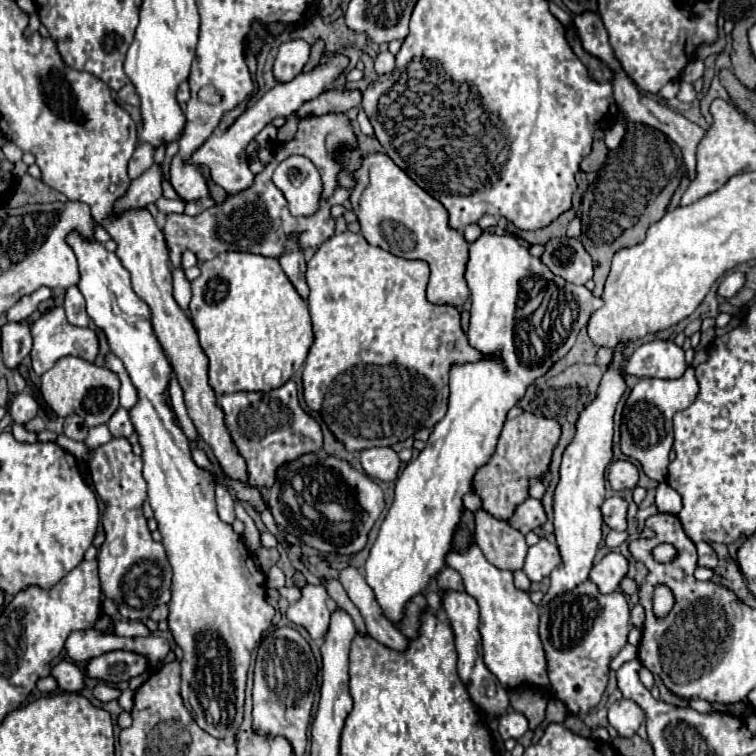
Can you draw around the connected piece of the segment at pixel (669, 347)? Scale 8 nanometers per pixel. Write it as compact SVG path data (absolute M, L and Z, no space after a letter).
M669 340L641 344L625 366L625 374L639 378L681 378L685 370L687 362L683 350Z

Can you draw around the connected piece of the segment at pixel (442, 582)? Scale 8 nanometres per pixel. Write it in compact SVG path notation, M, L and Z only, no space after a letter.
M445 566L441 572L439 572L439 576L437 576L437 584L439 584L439 590L441 592L463 592L465 588L463 588L463 582L461 582L461 576L453 570L453 568L449 568L449 566Z

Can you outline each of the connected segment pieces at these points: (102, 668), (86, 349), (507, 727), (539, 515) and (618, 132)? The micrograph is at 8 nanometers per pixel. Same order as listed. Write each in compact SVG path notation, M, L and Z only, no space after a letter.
M113 650L89 660L87 674L91 678L117 684L117 682L129 682L133 676L147 672L147 668L149 668L149 660L143 654Z
M51 308L47 314L43 314L31 328L33 334L33 350L31 350L31 358L33 358L33 370L37 374L47 372L59 358L63 356L79 356L85 358L89 362L95 360L97 352L99 352L99 344L97 344L97 332L89 330L89 328L77 328L71 326L65 318L65 310L63 308Z
M507 712L499 718L499 734L503 740L521 738L527 732L527 718L521 712Z
M529 498L525 500L523 504L517 506L513 518L509 520L509 524L513 528L517 528L521 534L527 534L539 526L543 526L547 520L547 514L543 510L543 504L541 500L535 500L535 498Z
M616 123L605 130L605 144L609 150L614 150L621 145L625 135L625 127Z

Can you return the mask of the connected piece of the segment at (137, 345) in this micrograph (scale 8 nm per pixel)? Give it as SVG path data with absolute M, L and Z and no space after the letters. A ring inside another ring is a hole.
M77 232L69 234L67 242L79 260L81 282L77 286L87 300L87 314L107 336L111 352L121 358L137 388L139 400L129 410L129 416L143 448L147 500L173 570L167 622L175 644L183 650L181 696L193 720L205 732L233 740L243 722L245 680L253 650L275 616L275 610L265 602L265 574L245 548L243 538L217 516L213 474L195 464L191 444L167 402L171 366L153 332L149 306L131 288L129 272L115 252L107 252L101 242L89 242ZM115 303L127 318L115 312ZM205 634L223 638L225 648L197 646L197 640Z

